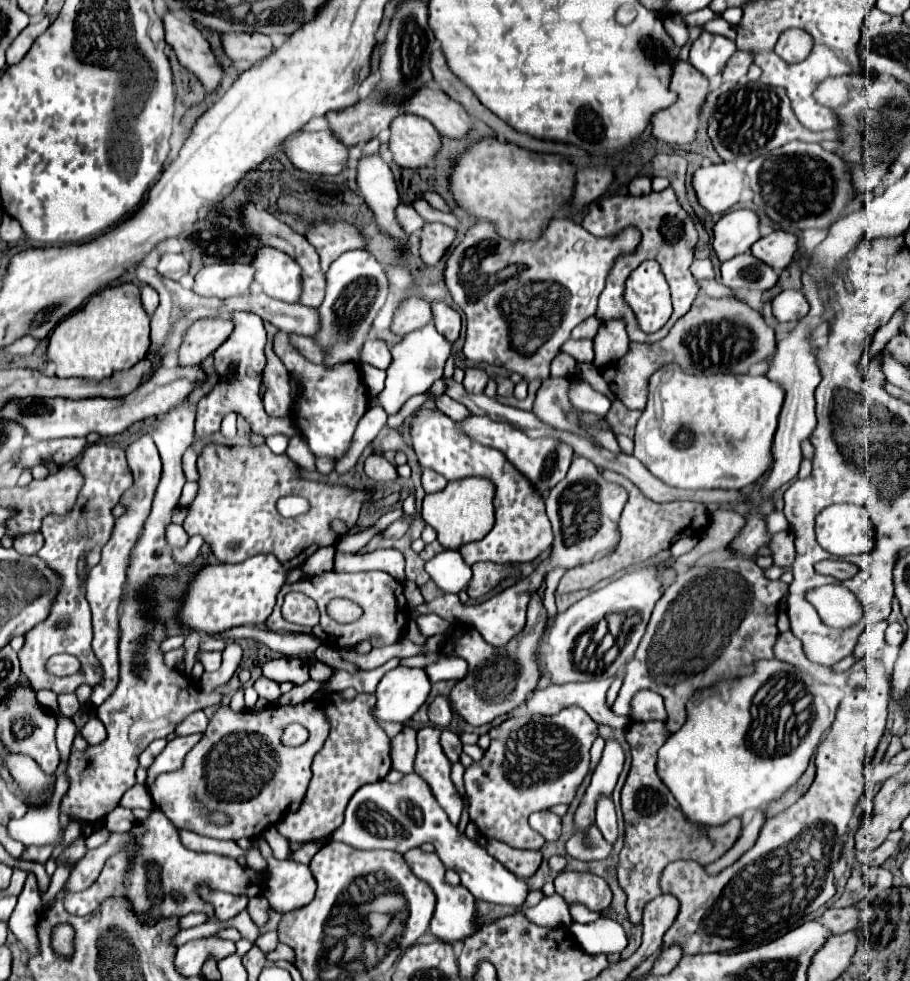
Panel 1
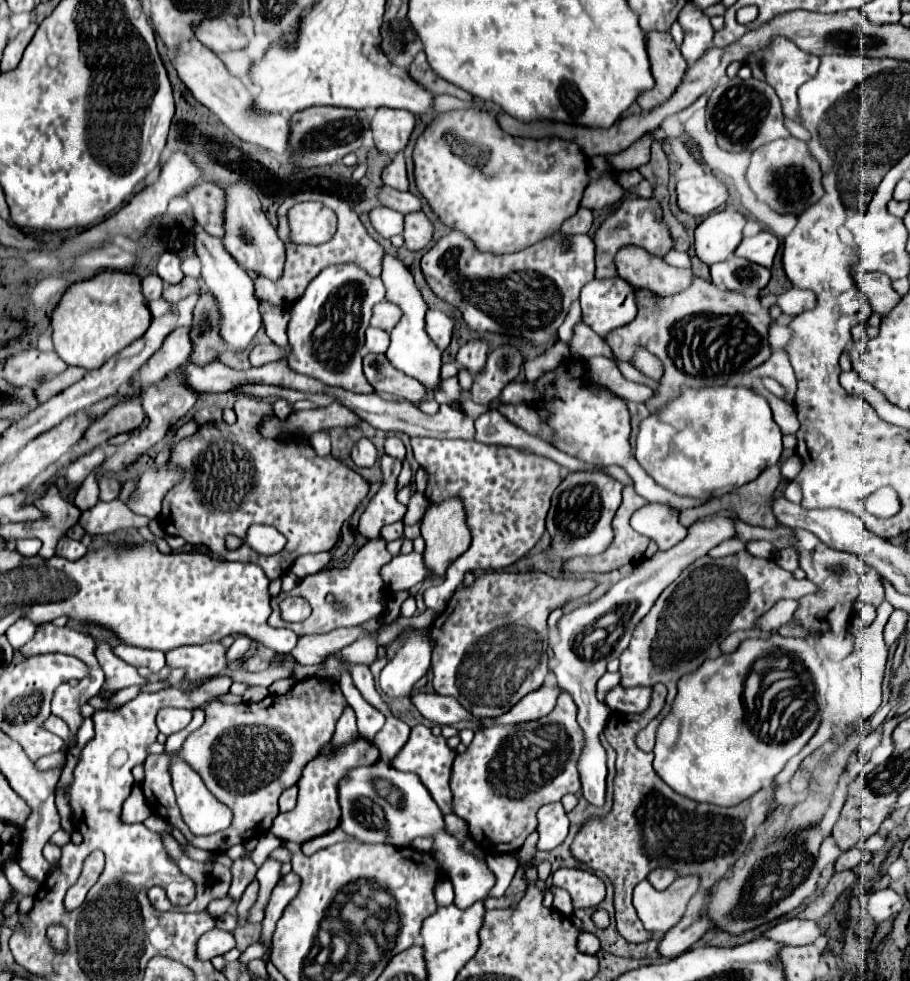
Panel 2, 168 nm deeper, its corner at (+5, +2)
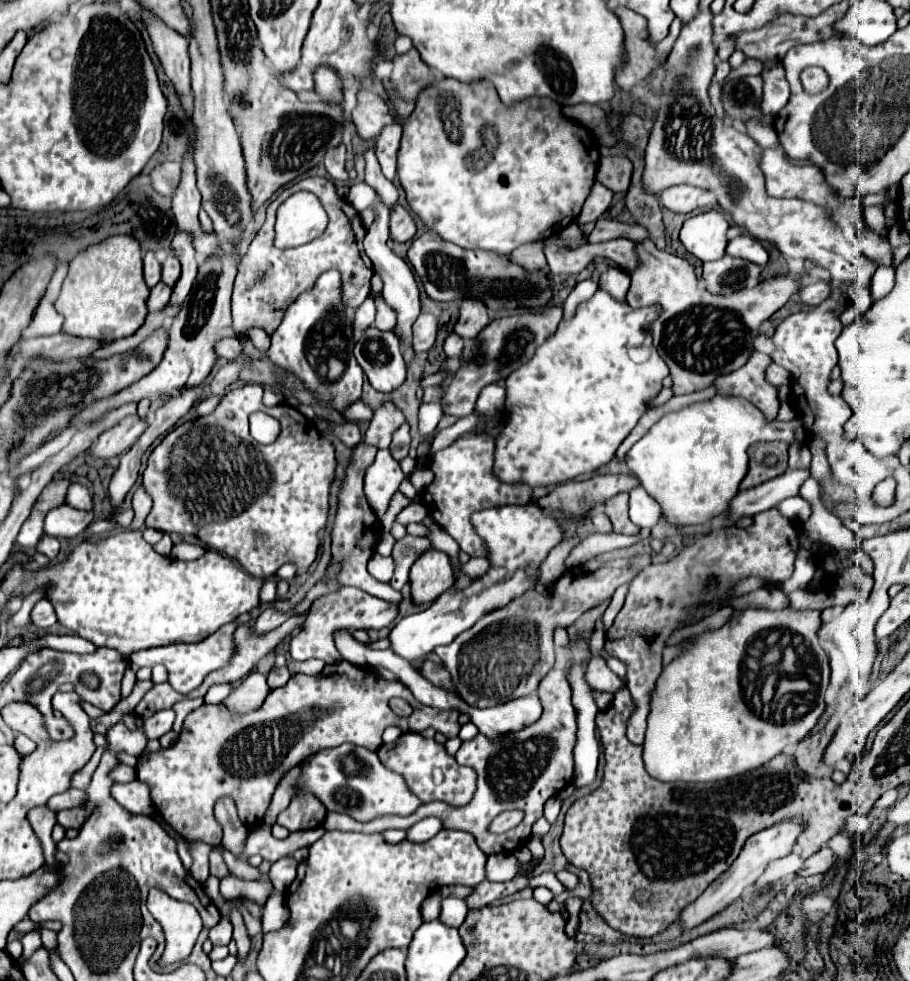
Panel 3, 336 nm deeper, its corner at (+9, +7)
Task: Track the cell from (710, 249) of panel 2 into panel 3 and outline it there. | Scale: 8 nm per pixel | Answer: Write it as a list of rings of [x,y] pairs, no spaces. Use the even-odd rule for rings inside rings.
[[[706,211],[706,213],[694,215],[694,217],[684,221],[682,231],[680,231],[680,241],[686,247],[686,251],[692,253],[694,257],[698,257],[700,261],[714,261],[714,259],[720,259],[726,253],[726,243],[728,243],[726,231],[728,231],[728,227],[730,227],[730,223],[726,219],[726,213]]]

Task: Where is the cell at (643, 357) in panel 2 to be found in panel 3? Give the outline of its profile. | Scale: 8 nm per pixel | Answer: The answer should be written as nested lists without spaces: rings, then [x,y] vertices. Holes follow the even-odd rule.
[[[596,291],[592,299],[578,305],[576,315],[558,325],[558,331],[540,345],[534,357],[506,379],[506,427],[496,439],[494,473],[506,481],[524,481],[532,487],[564,483],[580,473],[606,465],[624,437],[646,413],[646,403],[662,389],[668,365],[652,345],[646,325],[658,317],[658,307],[632,309],[614,301],[606,291]]]

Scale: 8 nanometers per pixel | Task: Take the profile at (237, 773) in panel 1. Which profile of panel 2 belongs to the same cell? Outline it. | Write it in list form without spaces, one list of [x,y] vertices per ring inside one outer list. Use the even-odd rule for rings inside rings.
[[[316,676],[308,678],[308,680],[298,680],[286,694],[280,694],[280,696],[270,694],[256,704],[244,704],[244,702],[242,704],[220,704],[220,702],[212,700],[204,708],[204,712],[206,712],[204,724],[186,738],[178,756],[180,756],[180,760],[190,764],[190,768],[194,772],[200,774],[200,778],[204,780],[204,784],[208,786],[212,796],[232,810],[232,824],[228,826],[226,832],[218,832],[218,834],[210,834],[210,836],[194,836],[188,830],[188,826],[184,824],[184,820],[180,816],[176,796],[172,790],[170,760],[164,762],[164,756],[168,756],[166,752],[164,754],[150,754],[144,762],[146,778],[142,782],[142,792],[148,800],[148,806],[152,808],[154,814],[160,814],[160,818],[164,818],[168,824],[178,828],[192,846],[208,850],[208,852],[226,852],[234,844],[242,844],[250,838],[262,836],[264,832],[270,830],[274,818],[278,816],[280,794],[300,780],[304,766],[310,760],[314,760],[314,756],[318,756],[318,752],[332,740],[334,726],[346,706],[348,706],[348,702],[346,702],[338,682],[320,680]]]

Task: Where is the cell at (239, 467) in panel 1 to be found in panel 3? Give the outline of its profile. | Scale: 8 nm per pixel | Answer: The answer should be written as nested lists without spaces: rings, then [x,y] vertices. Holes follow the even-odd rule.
[[[244,383],[230,389],[214,413],[174,427],[152,451],[142,475],[142,483],[154,499],[146,527],[164,533],[196,535],[204,545],[236,559],[248,573],[260,579],[274,577],[284,563],[296,563],[300,569],[308,569],[318,555],[318,533],[328,521],[328,497],[334,477],[336,457],[330,437],[322,435],[314,421],[304,417],[298,409],[292,409],[292,405],[280,403],[266,407],[262,403],[262,387]],[[228,411],[234,413],[232,419],[226,417]],[[254,411],[264,411],[280,421],[282,429],[272,445],[260,445],[250,437],[248,415]],[[256,531],[264,533],[264,539],[256,539]]]

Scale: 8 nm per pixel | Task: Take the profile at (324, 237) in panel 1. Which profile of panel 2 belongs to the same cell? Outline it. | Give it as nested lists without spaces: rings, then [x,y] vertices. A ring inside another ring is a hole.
[[[298,192],[288,196],[280,208],[278,208],[278,236],[282,240],[288,240],[288,222],[286,222],[286,212],[288,208],[292,208],[298,202],[306,202],[306,200],[318,200],[322,204],[326,204],[328,208],[332,208],[338,216],[338,230],[334,234],[334,238],[330,242],[324,242],[320,246],[296,246],[296,244],[286,244],[286,264],[284,264],[284,272],[278,280],[270,280],[264,276],[256,276],[254,278],[254,296],[258,300],[264,300],[272,306],[280,306],[280,308],[288,308],[292,306],[306,290],[306,286],[312,282],[312,278],[316,278],[324,268],[334,266],[334,264],[356,264],[362,270],[366,270],[370,276],[380,276],[380,260],[384,256],[382,246],[366,232],[364,224],[360,222],[358,214],[340,198],[328,196],[328,194],[320,194],[320,192]]]

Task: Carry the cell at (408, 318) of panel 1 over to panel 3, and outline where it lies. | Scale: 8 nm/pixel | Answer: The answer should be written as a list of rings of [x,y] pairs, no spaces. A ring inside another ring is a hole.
[[[370,295],[358,309],[354,317],[354,329],[368,329],[376,319],[376,303],[374,297]]]

